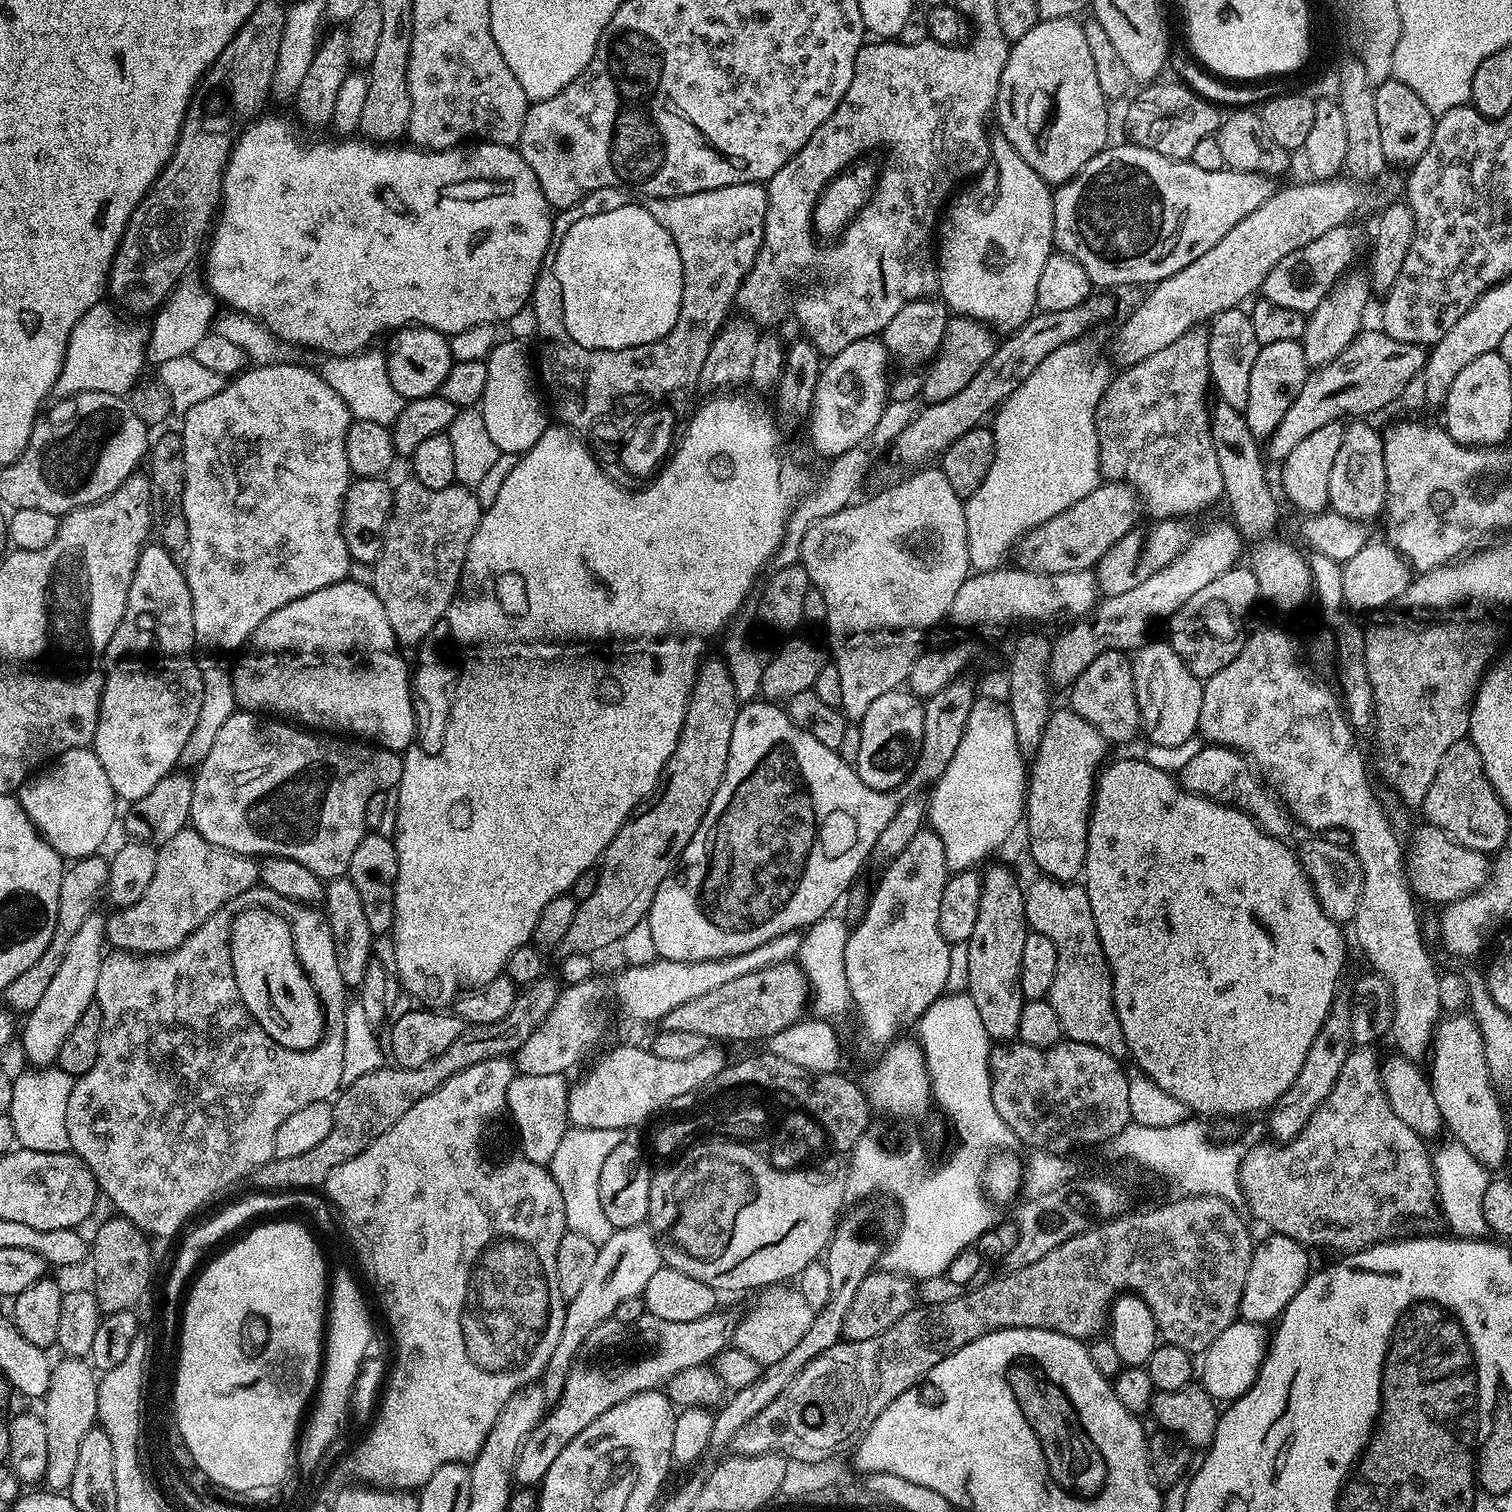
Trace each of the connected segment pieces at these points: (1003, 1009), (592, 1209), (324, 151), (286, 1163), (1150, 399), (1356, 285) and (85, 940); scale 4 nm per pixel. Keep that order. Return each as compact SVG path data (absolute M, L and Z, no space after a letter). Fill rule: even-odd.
M989 863L983 869L980 878L982 898L978 898L978 919L974 922L974 934L970 934L967 942L969 982L966 994L974 1002L978 1014L982 1018L982 1026L986 1026L989 1041L1012 1042L1018 1037L1018 1018L1022 1016L1022 1006L1025 1002L1020 985L1020 975L1022 974L1022 949L1026 947L1026 938L1030 929L1024 913L1022 884L1016 881L1016 876L1010 869L1003 868L1000 864L991 864Z
M569 1127L558 1142L550 1171L558 1190L562 1192L562 1206L566 1210L567 1231L582 1234L590 1242L602 1245L613 1232L612 1223L602 1214L602 1202L598 1198L598 1178L602 1178L602 1166L606 1158L619 1144L625 1143L625 1133L618 1129L590 1129Z
M268 115L253 120L240 133L229 154L224 180L221 182L218 219L210 236L212 245L209 243L206 248L206 284L221 305L229 304L229 309L251 316L253 320L264 324L277 338L301 349L313 348L328 356L354 356L357 352L365 351L371 345L368 343L378 339L383 332L391 334L402 328L419 326L453 334L483 324L496 326L499 320L508 322L518 310L530 304L540 269L549 259L548 247L554 212L538 186L538 178L534 178L534 170L526 166L526 158L522 158L515 147L472 142L467 146L430 152L415 146L381 146L368 138L335 138L308 145L296 133L295 123L292 125L280 116Z
M541 978L535 980L530 986L525 987L519 993L506 1018L502 1022L493 1024L473 1024L465 1027L464 1035L458 1038L458 1042L452 1043L450 1050L438 1054L434 1062L417 1068L401 1068L399 1066L383 1066L370 1074L365 1074L349 1088L343 1089L335 1097L332 1109L334 1110L334 1126L330 1126L330 1134L326 1134L323 1142L318 1142L314 1150L306 1154L298 1154L295 1158L275 1158L257 1168L254 1173L257 1189L260 1190L316 1190L326 1182L330 1170L334 1166L342 1166L342 1162L350 1162L350 1158L358 1158L370 1142L382 1138L414 1102L426 1098L446 1078L454 1078L468 1066L474 1066L478 1062L486 1062L490 1058L499 1056L511 1057L519 1052L520 1047L534 1034L536 1027L543 1022L546 1014L554 1010L554 1002L561 994L562 988L555 979Z
M1204 326L1191 328L1158 354L1117 371L1096 411L1101 477L1130 485L1139 496L1143 511L1147 515L1149 512L1153 521L1193 518L1224 495L1222 469L1210 438L1208 392L1210 396L1212 375L1208 365L1208 331Z
M1349 271L1347 275L1336 281L1332 291L1328 292L1322 302L1307 313L1308 325L1304 331L1304 361L1309 369L1315 370L1334 362L1350 342L1359 336L1364 324L1364 311L1368 308L1368 299L1374 296L1369 277L1360 272ZM1364 324L1364 325L1363 325Z
M99 911L90 914L86 922L76 933L70 942L66 954L58 970L54 973L54 979L46 994L38 1001L38 1006L27 1013L25 1024L22 1024L22 1036L24 1032L24 1056L32 1066L52 1066L56 1063L58 1050L62 1050L62 1042L66 1042L66 1034L74 1030L78 1018L86 1014L86 1010L94 1003L98 990L98 970L102 966L106 955L106 920Z

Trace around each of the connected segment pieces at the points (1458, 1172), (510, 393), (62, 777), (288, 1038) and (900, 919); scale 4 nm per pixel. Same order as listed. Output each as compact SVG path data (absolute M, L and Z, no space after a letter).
M1449 1142L1431 1153L1432 1173L1436 1176L1436 1199L1439 1211L1444 1211L1448 1224L1457 1237L1465 1240L1482 1240L1489 1235L1482 1218L1482 1194L1490 1179L1489 1169L1476 1160L1460 1143Z
M501 339L487 356L482 413L487 433L498 452L523 454L530 450L530 446L534 446L534 442L538 442L538 438L542 438L544 431L550 427L550 420L544 413L546 400L538 387L538 372L534 367L533 357L532 360L528 357L528 352L524 349L527 347L521 341L505 339Z
M91 747L66 750L61 756L56 757L47 767L37 771L31 779L20 785L18 799L45 842L58 855L69 861L81 860L84 856L99 853L100 843L107 838L112 823L115 820L117 823L118 820L117 794L110 786L110 778L106 778L106 770L102 770L102 762L98 762L95 751Z
M248 906L232 917L228 945L237 997L247 1006L248 1013L256 1019L259 1028L270 1034L274 1042L290 1050L310 1050L325 1035L323 1006L310 978L299 964L291 926L287 922L281 923L280 932L284 940L268 940L264 932L257 936L252 933L252 924L262 923L264 916L264 908Z
M923 827L914 834L913 841L902 853L887 863L878 886L869 897L858 926L849 931L844 950L844 973L848 983L851 1003L858 1014L856 1048L860 1055L875 1059L903 1032L905 1026L915 1025L921 1014L947 989L950 967L950 947L938 930L938 913L942 891L950 870L945 862L942 840L935 831Z

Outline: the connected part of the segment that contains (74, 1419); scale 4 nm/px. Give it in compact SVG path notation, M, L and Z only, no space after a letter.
M60 1358L52 1365L50 1386L42 1398L42 1415L46 1426L47 1461L43 1487L50 1492L67 1493L78 1462L78 1445L97 1423L97 1373L84 1358Z

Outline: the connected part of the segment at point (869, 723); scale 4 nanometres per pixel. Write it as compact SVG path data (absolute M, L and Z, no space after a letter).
M908 690L885 692L868 708L863 709L858 725L860 745L854 761L856 773L868 788L879 792L889 792L903 785L912 769L916 767L916 757L922 746L922 718L924 705L919 696Z

